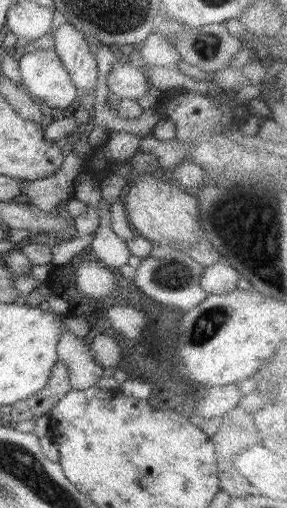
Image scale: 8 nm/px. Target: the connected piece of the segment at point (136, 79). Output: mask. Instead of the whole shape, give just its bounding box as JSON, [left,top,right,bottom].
[105,63,150,100]

